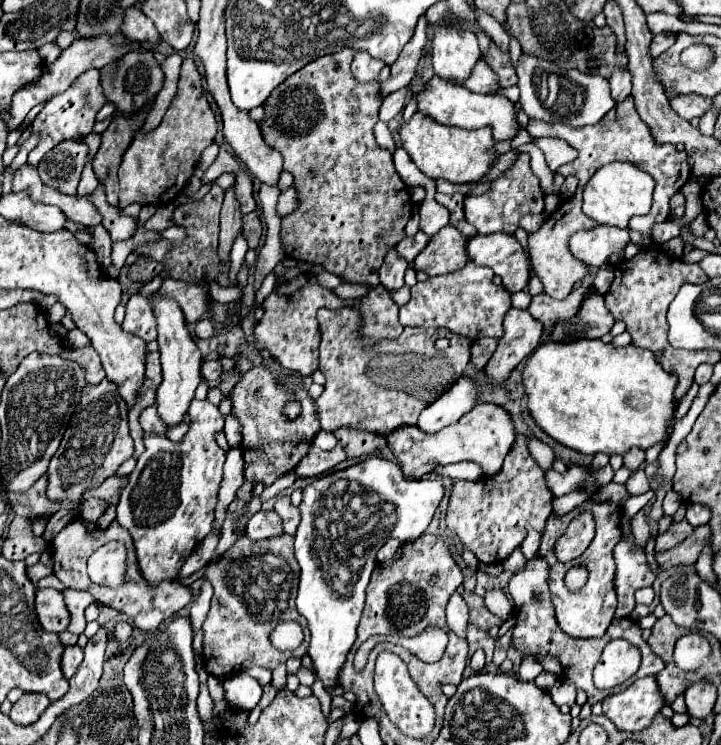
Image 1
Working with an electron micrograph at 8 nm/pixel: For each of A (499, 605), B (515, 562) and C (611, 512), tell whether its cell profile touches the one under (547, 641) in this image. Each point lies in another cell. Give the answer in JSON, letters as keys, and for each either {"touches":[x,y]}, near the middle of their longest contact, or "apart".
{"A":{"touches":[514,607]},"B":{"touches":[522,568]},"C":{"touches":[554,609]}}

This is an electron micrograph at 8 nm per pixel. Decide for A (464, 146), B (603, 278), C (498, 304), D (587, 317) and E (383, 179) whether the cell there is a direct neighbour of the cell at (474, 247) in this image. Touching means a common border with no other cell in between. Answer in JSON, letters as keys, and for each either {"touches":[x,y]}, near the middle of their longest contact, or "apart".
{"A":"apart","B":"apart","C":{"touches":[483,265]},"D":"apart","E":"apart"}

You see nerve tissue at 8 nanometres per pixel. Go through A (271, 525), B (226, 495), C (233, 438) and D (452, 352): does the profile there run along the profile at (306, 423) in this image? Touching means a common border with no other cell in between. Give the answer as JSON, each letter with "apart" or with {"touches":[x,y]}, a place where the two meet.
{"A":"apart","B":{"touches":[243,464]},"C":{"touches":[240,427]},"D":{"touches":[317,414]}}

